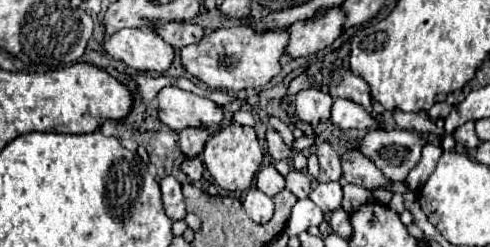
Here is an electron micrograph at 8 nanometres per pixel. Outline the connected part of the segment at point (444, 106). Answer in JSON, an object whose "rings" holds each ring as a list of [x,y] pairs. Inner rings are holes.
{"rings":[[[437,102],[427,114],[429,114],[429,118],[431,120],[437,120],[437,118],[447,118],[449,116],[449,112],[451,112],[451,108],[453,106],[449,106],[447,102]]]}

